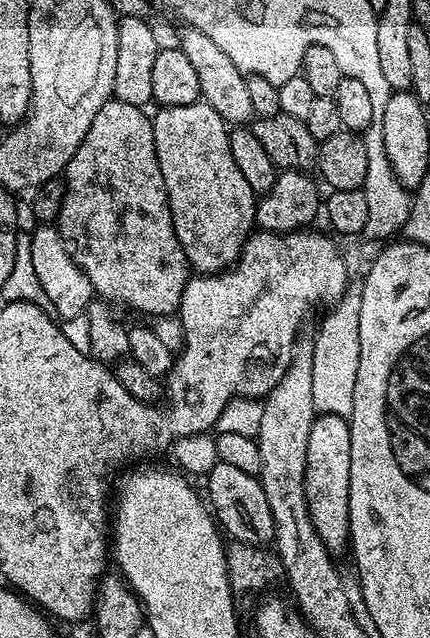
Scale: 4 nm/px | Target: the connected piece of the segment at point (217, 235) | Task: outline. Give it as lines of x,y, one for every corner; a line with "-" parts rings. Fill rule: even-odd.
198,100
185,107
164,105
158,112
151,126
177,243
196,274
221,273
234,265
256,228
257,194
237,168
229,151
229,126
213,107

